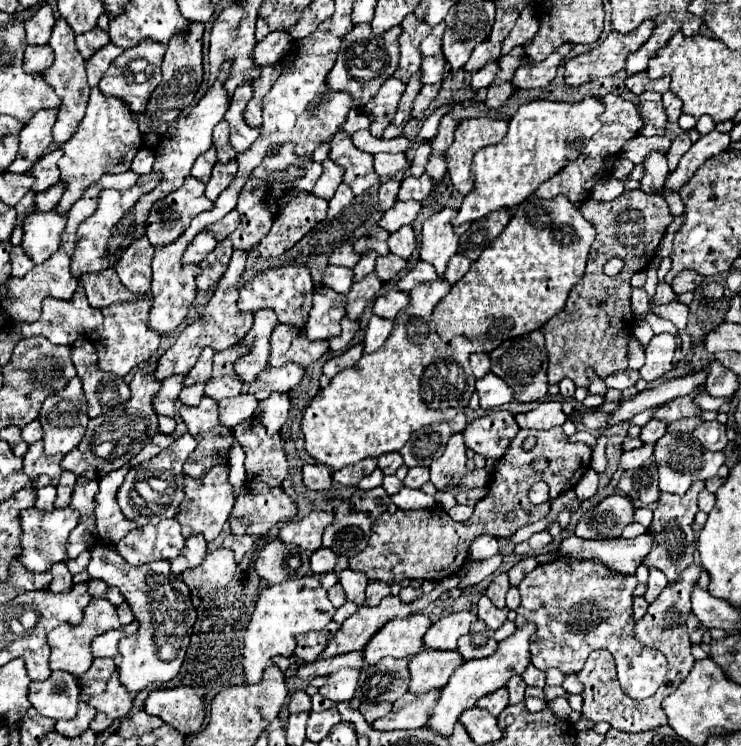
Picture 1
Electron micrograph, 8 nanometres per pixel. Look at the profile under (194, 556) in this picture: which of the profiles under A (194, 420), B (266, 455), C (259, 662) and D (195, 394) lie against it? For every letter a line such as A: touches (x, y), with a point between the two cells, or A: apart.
A: apart
B: apart
C: apart
D: apart

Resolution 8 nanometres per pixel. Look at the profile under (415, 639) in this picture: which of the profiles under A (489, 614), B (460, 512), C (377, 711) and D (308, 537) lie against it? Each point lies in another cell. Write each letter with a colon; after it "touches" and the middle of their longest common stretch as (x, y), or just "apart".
A: apart
B: apart
C: apart
D: apart

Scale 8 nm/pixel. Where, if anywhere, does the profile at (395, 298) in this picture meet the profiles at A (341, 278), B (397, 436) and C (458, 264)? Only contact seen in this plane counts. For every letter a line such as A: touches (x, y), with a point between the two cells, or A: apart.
A: apart
B: touches (406, 307)
C: apart

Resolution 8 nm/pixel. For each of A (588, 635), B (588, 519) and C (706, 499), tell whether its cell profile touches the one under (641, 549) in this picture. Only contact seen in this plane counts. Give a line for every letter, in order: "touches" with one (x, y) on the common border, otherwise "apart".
A: touches (596, 561)
B: touches (595, 539)
C: apart

